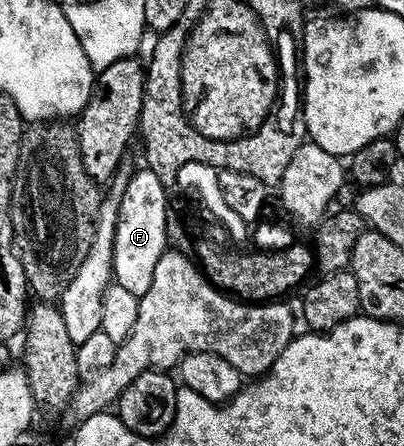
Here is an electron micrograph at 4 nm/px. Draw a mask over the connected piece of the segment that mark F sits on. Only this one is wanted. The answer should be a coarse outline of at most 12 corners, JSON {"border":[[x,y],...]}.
{"border":[[135,170],[118,203],[113,282],[142,296],[166,242],[167,188]]}

